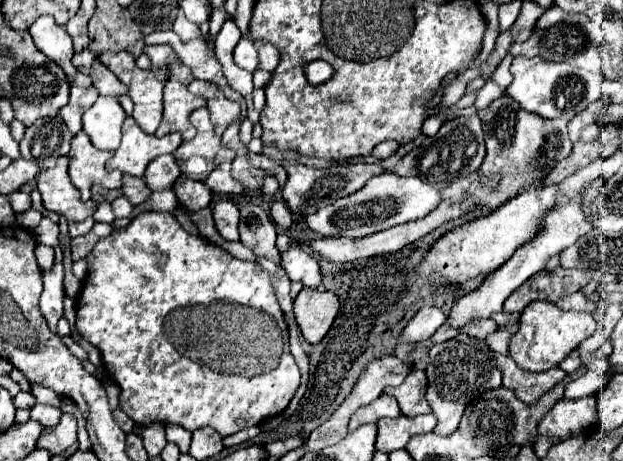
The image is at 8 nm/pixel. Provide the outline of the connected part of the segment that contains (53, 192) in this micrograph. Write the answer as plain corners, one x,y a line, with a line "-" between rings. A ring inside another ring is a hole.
63,155
57,159
53,169
45,169
37,175
37,189
43,197
43,205
47,211
55,211
65,215
69,221
83,221
85,217
95,213
95,203
83,203
79,191
73,187
69,173
69,157

